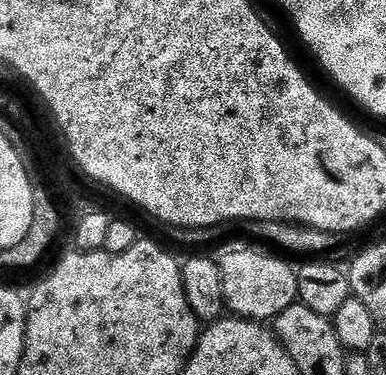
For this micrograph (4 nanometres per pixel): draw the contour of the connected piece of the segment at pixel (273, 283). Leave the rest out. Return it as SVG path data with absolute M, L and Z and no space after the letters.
M260 244L248 245L252 246L236 246L233 250L226 251L224 255L219 255L224 304L235 317L264 324L276 319L282 312L286 312L286 308L297 305L296 270L287 262L289 261L287 257Z

